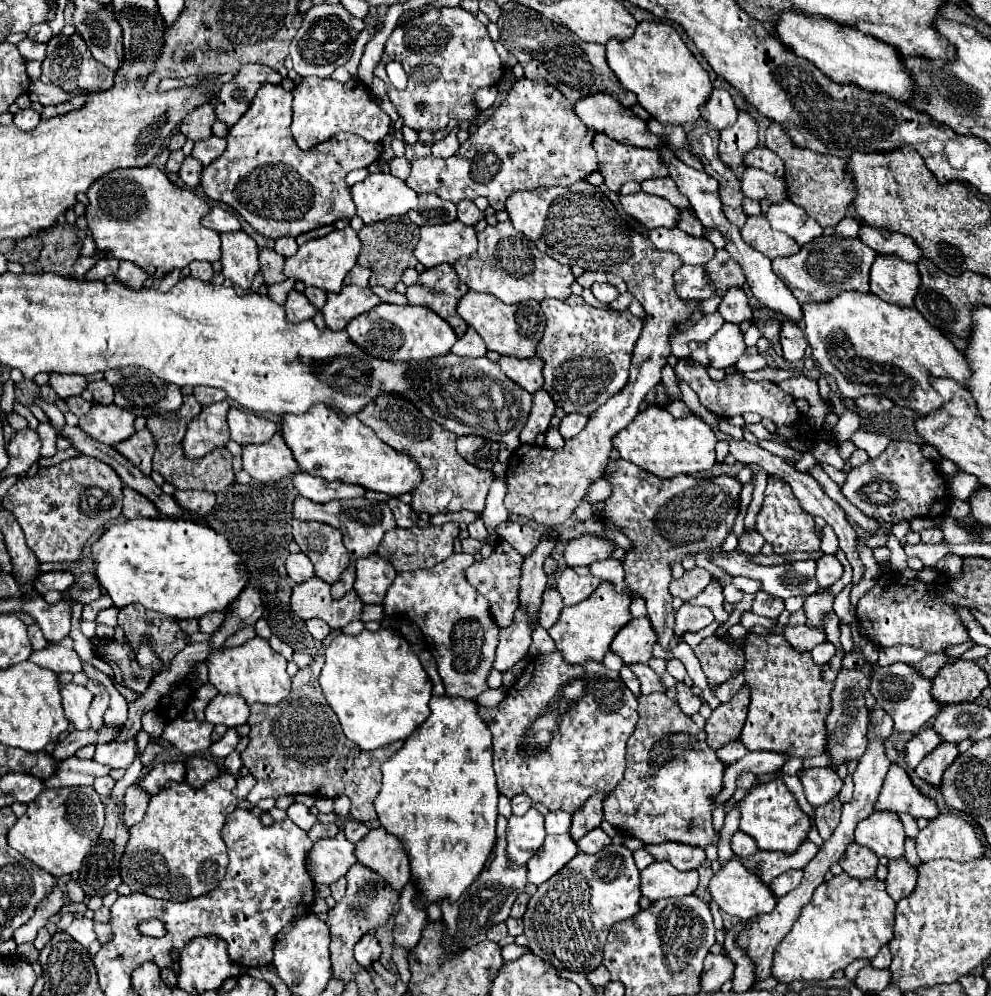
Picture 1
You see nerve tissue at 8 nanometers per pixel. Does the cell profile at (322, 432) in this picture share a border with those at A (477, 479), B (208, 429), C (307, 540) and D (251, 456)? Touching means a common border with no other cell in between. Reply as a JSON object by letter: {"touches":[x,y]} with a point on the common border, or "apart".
{"A":{"touches":[394,449]},"B":"apart","C":"apart","D":{"touches":[289,449]}}

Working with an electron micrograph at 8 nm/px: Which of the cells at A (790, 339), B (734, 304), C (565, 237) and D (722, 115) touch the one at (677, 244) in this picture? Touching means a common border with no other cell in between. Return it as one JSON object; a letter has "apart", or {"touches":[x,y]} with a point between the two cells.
{"A":"apart","B":"apart","C":{"touches":[665,250]},"D":"apart"}

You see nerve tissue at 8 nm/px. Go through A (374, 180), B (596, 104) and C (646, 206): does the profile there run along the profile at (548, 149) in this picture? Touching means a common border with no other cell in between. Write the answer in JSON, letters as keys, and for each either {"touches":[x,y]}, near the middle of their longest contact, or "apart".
{"A":{"touches":[411,188]},"B":{"touches":[581,120]},"C":"apart"}

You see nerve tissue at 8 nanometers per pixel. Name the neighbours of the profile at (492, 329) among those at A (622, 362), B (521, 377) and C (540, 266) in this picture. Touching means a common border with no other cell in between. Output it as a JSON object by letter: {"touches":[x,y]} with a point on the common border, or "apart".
{"A":{"touches":[544,327]},"B":{"touches":[518,357]},"C":{"touches":[501,300]}}

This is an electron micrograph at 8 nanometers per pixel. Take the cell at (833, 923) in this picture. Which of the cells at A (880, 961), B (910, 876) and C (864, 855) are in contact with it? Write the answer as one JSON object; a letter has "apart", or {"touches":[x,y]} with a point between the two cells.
{"A":{"touches":[878,951]},"B":{"touches":[889,893]},"C":{"touches":[857,878]}}

